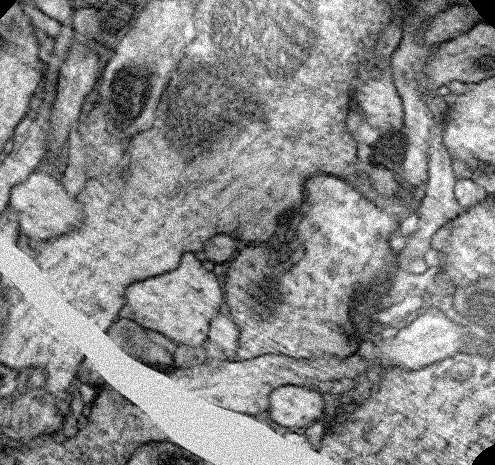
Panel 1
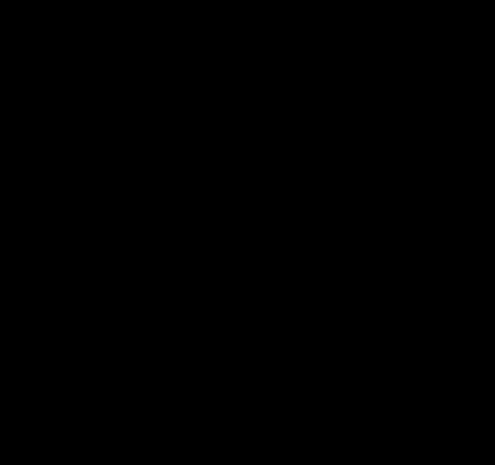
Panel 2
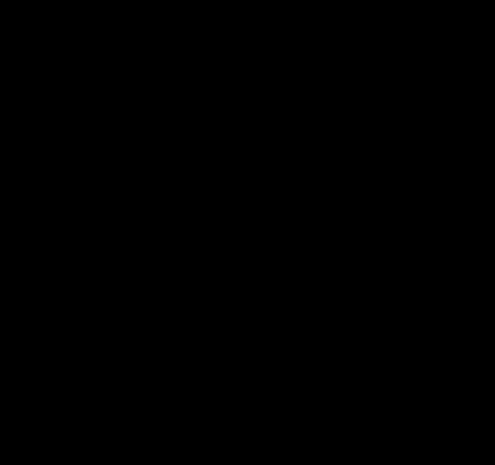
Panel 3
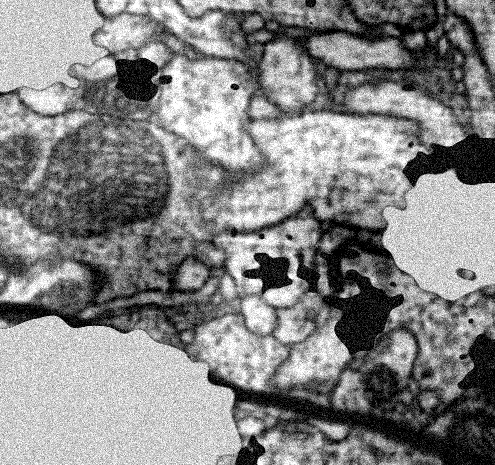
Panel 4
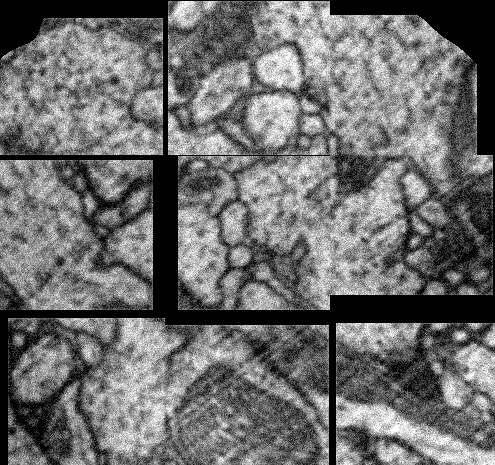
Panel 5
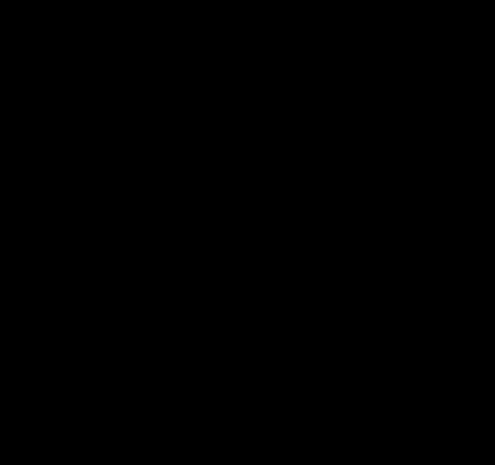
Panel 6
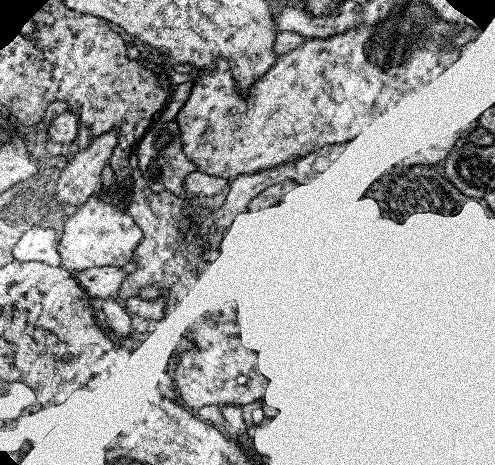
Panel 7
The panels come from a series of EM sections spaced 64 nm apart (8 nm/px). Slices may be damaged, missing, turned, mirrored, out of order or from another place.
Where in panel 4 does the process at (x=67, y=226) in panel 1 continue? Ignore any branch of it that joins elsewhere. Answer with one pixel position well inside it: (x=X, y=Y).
(x=287, y=73)

